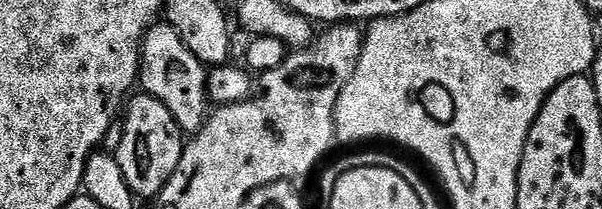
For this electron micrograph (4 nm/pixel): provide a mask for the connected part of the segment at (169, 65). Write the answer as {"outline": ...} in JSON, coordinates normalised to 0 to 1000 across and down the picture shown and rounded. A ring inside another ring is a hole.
{"outline":[[[261,115],[246,139],[233,230],[231,407],[238,445],[256,459],[282,517],[282,545],[307,646],[322,651],[339,603],[349,541],[346,335],[339,301],[309,230],[302,172],[287,124]]]}

